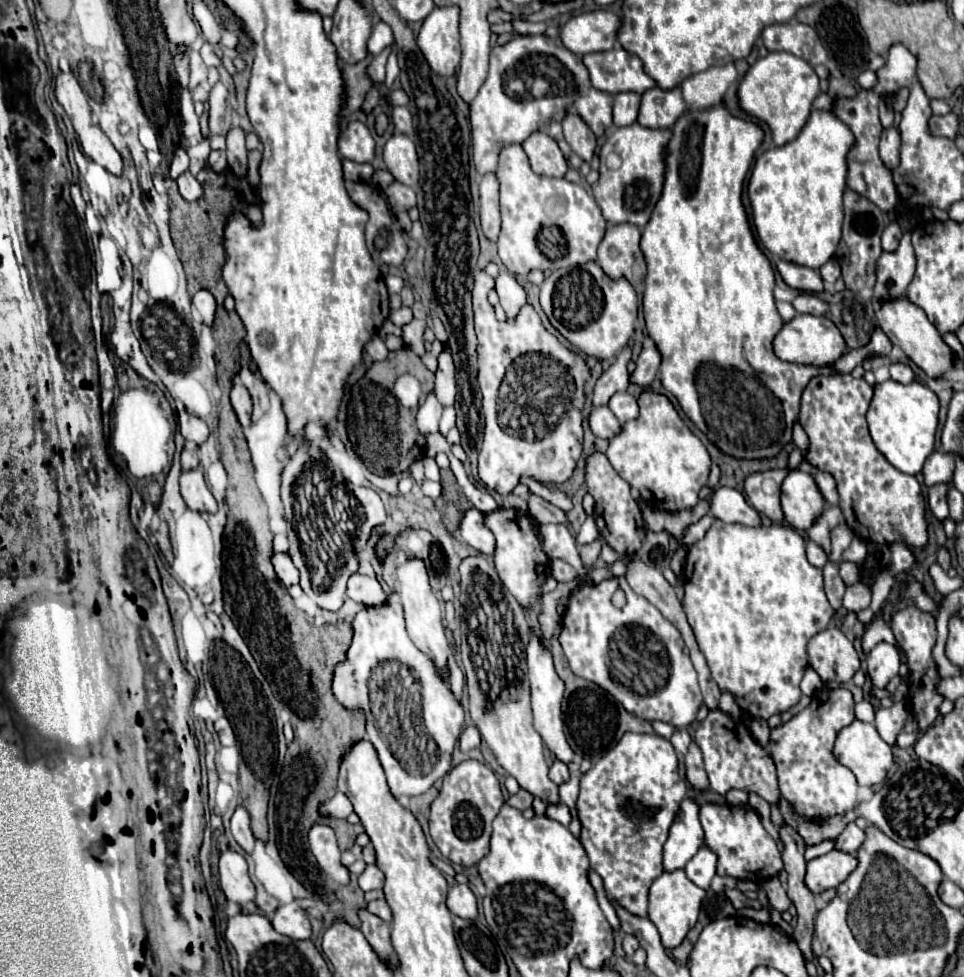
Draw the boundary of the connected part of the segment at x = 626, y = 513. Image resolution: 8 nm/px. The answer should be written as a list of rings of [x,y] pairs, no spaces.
[[[592,454],[586,464],[586,484],[588,492],[596,500],[594,516],[598,522],[600,536],[620,554],[634,554],[638,546],[642,544],[642,538],[646,534],[646,526],[642,520],[642,512],[636,504],[636,500],[630,496],[630,484],[618,476],[618,472],[612,468],[608,458],[604,454]]]

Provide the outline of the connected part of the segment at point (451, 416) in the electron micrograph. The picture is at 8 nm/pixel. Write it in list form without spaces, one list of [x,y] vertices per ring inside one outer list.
[[[444,408],[444,414],[442,414],[442,418],[440,418],[440,428],[438,428],[438,432],[446,438],[448,430],[454,426],[454,422],[456,422],[456,412],[454,412],[454,408]]]

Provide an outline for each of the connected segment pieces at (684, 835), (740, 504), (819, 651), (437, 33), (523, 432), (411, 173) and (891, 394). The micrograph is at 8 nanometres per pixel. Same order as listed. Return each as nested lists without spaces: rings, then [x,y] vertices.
[[[684,800],[664,844],[664,870],[674,872],[684,868],[686,862],[700,850],[700,846],[702,826],[698,822],[698,806],[692,800]]]
[[[720,486],[712,492],[710,498],[710,514],[722,522],[738,522],[738,524],[746,524],[746,526],[760,526],[760,516],[758,512],[746,502],[744,494],[734,490],[734,488],[726,488]]]
[[[828,626],[810,640],[808,656],[810,666],[824,682],[850,682],[860,668],[858,652],[836,626]]]
[[[436,6],[418,32],[418,46],[440,76],[454,74],[460,62],[458,16],[458,6]]]
[[[486,272],[474,274],[474,324],[478,336],[478,384],[482,390],[482,410],[484,410],[484,444],[478,456],[480,480],[498,494],[510,494],[520,476],[528,476],[540,482],[562,484],[566,482],[578,458],[582,456],[582,408],[586,402],[584,382],[590,370],[580,354],[574,354],[564,344],[558,342],[544,326],[536,310],[526,304],[514,322],[500,322],[488,302],[488,293],[495,287],[495,279]]]
[[[394,134],[384,146],[384,162],[390,174],[402,184],[416,184],[420,170],[418,170],[418,154],[414,142],[404,134]]]
[[[886,380],[874,386],[874,396],[866,412],[866,420],[876,448],[886,456],[886,460],[894,468],[906,474],[922,472],[926,458],[934,450],[939,409],[938,396],[926,384],[920,382],[900,384],[894,380]]]

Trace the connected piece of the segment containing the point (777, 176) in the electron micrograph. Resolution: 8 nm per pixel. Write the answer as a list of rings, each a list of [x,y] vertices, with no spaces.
[[[812,110],[806,126],[792,142],[772,148],[756,158],[752,176],[748,180],[748,198],[758,238],[766,250],[812,270],[818,270],[832,258],[840,240],[844,216],[842,194],[846,190],[846,150],[850,150],[850,142],[854,142],[854,134],[846,130],[844,122],[838,122],[838,118],[834,118],[830,112]]]

